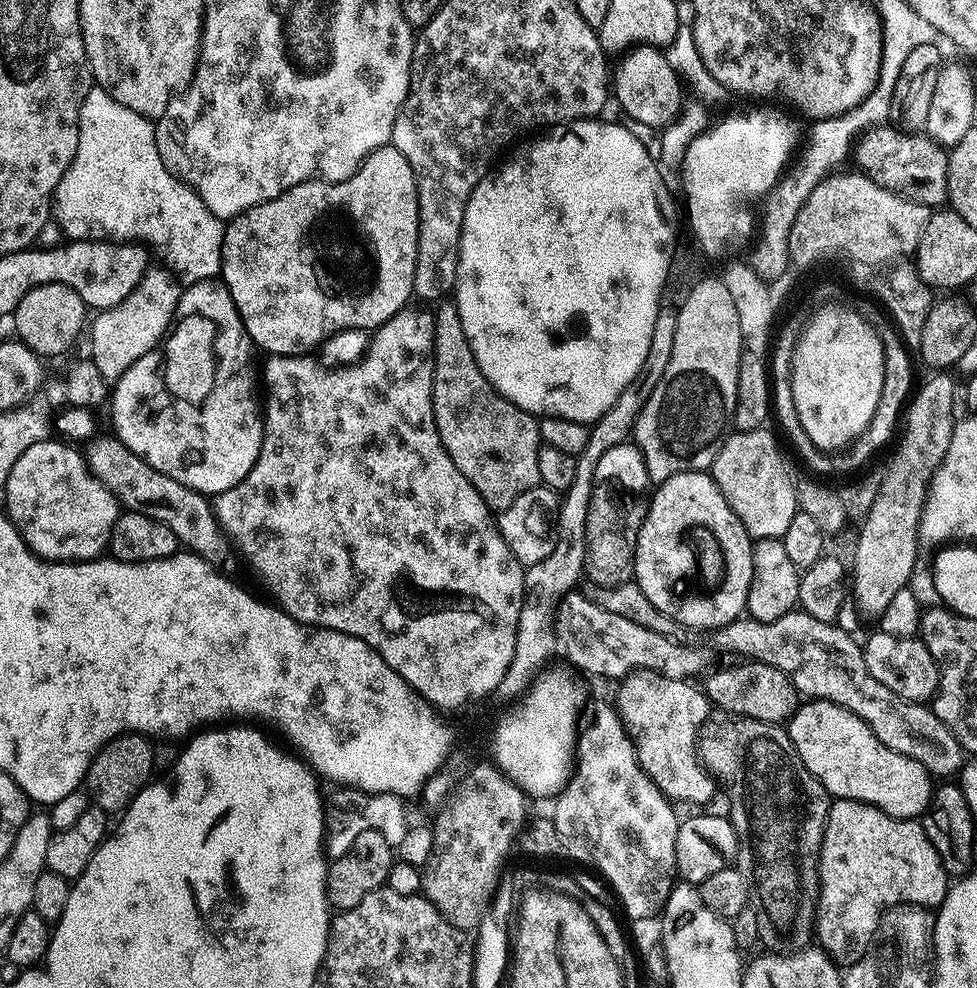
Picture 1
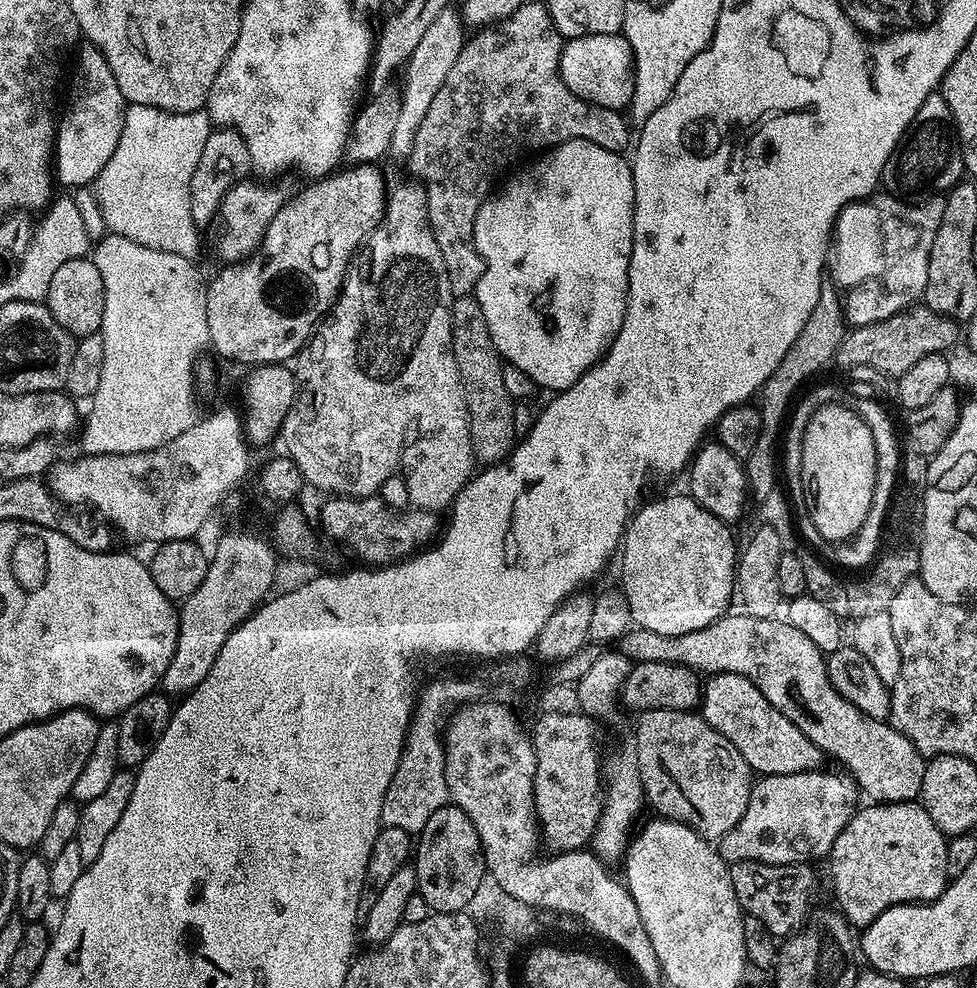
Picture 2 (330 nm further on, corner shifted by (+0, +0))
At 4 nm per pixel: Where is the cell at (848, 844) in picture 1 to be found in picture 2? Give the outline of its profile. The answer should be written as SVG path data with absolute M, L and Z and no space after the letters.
M872 802L869 808L861 807L850 818L850 822L834 838L830 853L832 860L832 888L836 891L839 911L853 929L863 930L886 910L899 904L926 904L944 893L950 883L946 866L948 840L943 832L934 826L934 818L926 814L923 804L881 804Z

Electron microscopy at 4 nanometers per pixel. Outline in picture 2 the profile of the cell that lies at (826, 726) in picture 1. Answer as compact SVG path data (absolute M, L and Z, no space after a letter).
M729 672L709 675L702 684L702 695L698 705L699 715L718 730L726 742L734 742L734 750L746 758L753 773L765 776L785 776L799 772L811 772L821 767L822 753L786 714L778 714L770 702L746 678Z

